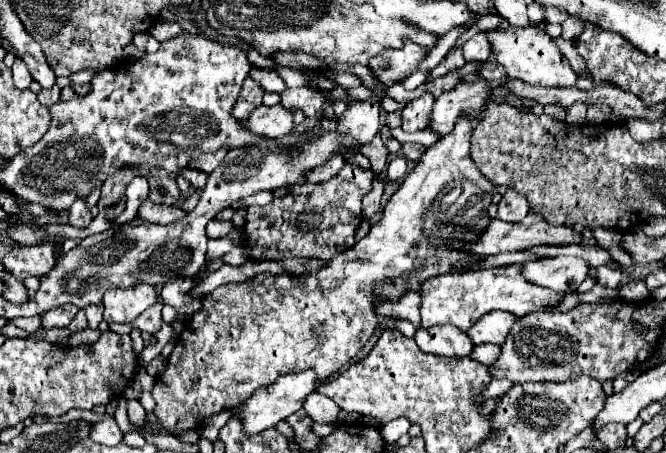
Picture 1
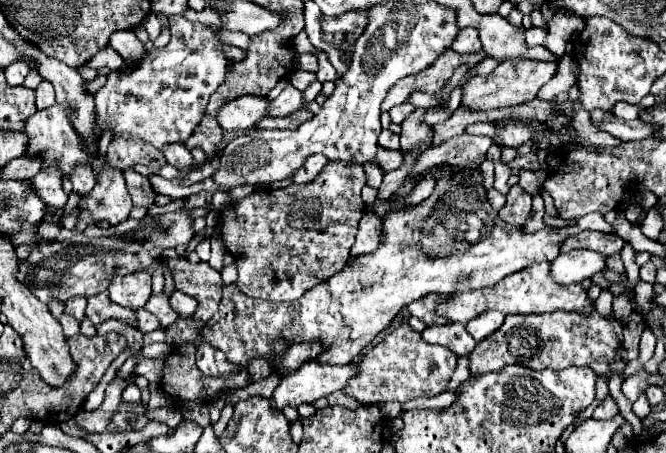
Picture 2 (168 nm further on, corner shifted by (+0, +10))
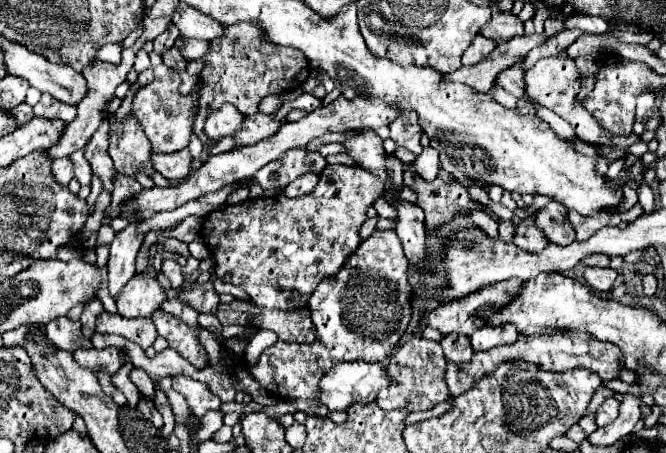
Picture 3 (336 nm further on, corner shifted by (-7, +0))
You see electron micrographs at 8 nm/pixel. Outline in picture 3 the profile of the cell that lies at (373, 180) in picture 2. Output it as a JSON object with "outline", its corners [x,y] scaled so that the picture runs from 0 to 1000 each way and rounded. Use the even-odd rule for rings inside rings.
{"outline":[[[568,437],[568,442],[562,446],[562,459],[568,464],[568,477],[571,477],[571,481],[595,486],[595,464],[589,464],[589,455],[586,455],[577,437]]]}

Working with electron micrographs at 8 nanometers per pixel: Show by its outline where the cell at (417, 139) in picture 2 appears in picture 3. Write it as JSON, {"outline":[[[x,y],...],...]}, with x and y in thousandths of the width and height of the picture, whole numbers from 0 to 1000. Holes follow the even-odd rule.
{"outline":[[[640,322],[634,331],[634,340],[625,349],[622,366],[619,366],[637,397],[652,397],[658,389],[658,375],[661,375],[661,362],[658,362],[658,349],[655,349],[655,331]]]}

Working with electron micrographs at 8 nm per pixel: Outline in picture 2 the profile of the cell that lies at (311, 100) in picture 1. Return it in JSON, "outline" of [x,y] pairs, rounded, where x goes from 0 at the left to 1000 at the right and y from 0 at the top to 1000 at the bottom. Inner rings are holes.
{"outline":[[[431,185],[428,199],[404,225],[404,256],[434,256],[437,247],[449,243],[455,230],[455,203],[446,199],[440,185]]]}

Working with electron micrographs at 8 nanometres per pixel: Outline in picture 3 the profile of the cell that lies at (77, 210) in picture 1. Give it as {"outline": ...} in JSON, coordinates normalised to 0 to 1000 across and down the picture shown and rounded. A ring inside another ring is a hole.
{"outline":[[[114,331],[105,349],[111,358],[111,384],[114,384],[114,393],[120,397],[123,411],[132,411],[135,393],[138,393],[138,375],[132,366],[132,353],[126,349],[126,331]]]}

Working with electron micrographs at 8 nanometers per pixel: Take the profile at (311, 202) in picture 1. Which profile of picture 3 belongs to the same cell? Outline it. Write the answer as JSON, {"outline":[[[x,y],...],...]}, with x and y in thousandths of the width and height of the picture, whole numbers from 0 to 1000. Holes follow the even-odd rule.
{"outline":[[[502,362],[489,366],[480,380],[474,415],[453,437],[432,437],[426,428],[417,428],[408,437],[375,437],[363,450],[336,450],[333,459],[306,477],[300,521],[318,556],[324,614],[333,618],[339,605],[348,605],[348,627],[372,645],[384,675],[447,684],[459,675],[468,640],[486,614],[492,614],[492,605],[505,605],[505,596],[511,596],[523,565],[538,547],[538,508],[550,486],[550,464],[574,428],[577,402],[568,389],[556,384],[547,371]]]}

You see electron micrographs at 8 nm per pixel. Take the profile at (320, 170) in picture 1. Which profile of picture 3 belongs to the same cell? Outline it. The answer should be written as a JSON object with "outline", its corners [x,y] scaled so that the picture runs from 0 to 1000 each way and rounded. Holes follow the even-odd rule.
{"outline":[[[453,384],[447,389],[441,402],[435,402],[429,415],[426,415],[426,428],[429,433],[438,433],[438,437],[447,437],[447,433],[456,433],[462,428],[477,402],[477,384]]]}

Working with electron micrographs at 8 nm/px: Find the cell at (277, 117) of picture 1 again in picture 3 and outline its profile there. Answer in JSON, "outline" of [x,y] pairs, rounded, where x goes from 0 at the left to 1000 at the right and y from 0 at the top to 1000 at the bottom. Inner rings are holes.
{"outline":[[[330,234],[327,243],[321,243],[309,269],[306,269],[306,296],[324,313],[336,300],[348,300],[354,296],[354,287],[360,287],[360,269],[366,265],[366,256],[351,238],[351,234]]]}

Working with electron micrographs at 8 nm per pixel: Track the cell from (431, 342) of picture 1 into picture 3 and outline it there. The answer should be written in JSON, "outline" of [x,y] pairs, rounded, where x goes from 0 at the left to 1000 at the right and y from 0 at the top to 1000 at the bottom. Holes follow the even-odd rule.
{"outline":[[[679,733],[673,742],[664,746],[661,764],[667,768],[667,786],[673,799],[703,799],[703,790],[709,790],[712,773],[706,764],[706,746],[691,737],[691,733]]]}

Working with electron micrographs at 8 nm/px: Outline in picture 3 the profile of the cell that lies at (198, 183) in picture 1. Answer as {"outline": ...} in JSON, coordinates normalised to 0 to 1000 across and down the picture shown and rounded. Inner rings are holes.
{"outline":[[[273,327],[255,340],[228,340],[228,366],[234,380],[240,380],[249,397],[276,397],[285,384],[285,331]]]}

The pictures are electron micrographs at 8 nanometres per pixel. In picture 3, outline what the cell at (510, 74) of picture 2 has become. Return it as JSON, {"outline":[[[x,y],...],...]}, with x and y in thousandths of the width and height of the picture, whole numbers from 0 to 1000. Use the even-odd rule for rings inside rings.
{"outline":[[[841,124],[811,128],[802,141],[802,150],[790,159],[790,208],[787,208],[787,221],[808,225],[811,234],[820,234],[820,238],[832,243],[838,256],[844,256],[865,287],[865,300],[871,309],[895,322],[898,344],[907,349],[913,362],[919,362],[922,353],[940,349],[946,340],[946,331],[919,318],[919,296],[913,287],[907,287],[889,260],[889,252],[883,252],[883,243],[865,221],[868,203],[871,203],[871,159],[868,159],[868,150],[865,150],[865,141],[862,141],[859,128],[841,128]]]}

